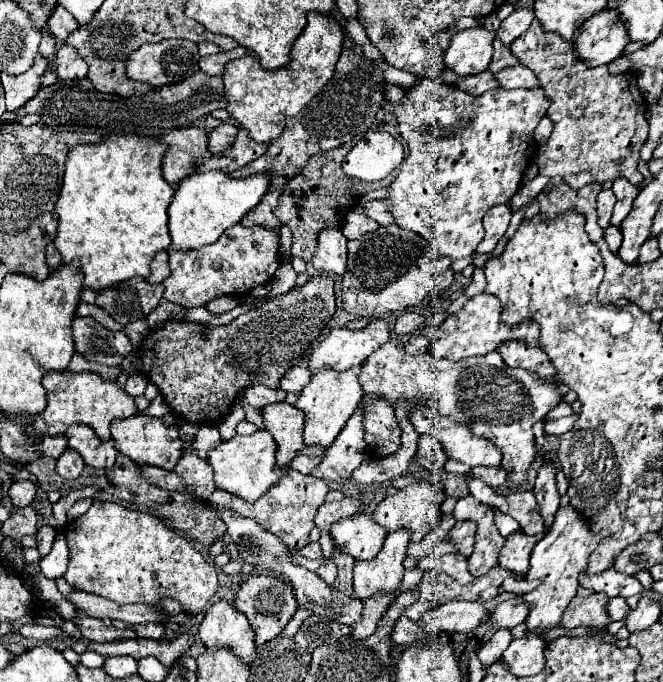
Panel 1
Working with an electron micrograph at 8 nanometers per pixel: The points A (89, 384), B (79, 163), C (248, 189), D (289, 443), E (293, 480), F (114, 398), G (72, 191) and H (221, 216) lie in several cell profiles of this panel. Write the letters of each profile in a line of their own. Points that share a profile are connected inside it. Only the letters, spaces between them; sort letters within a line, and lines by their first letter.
A F
B G
C H
D
E

